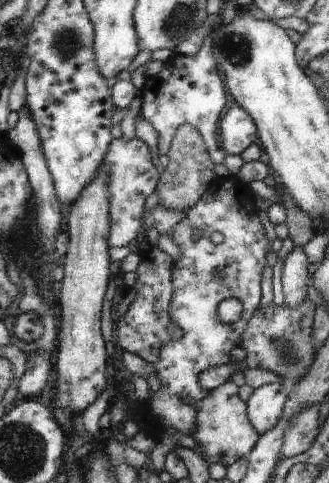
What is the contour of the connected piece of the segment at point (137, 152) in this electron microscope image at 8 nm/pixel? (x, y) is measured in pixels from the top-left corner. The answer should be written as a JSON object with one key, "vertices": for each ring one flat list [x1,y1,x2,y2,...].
{"vertices":[[137,137,112,139,102,165,108,173,108,245,118,249,143,237,145,203,156,190,161,174,152,162,147,144]]}

